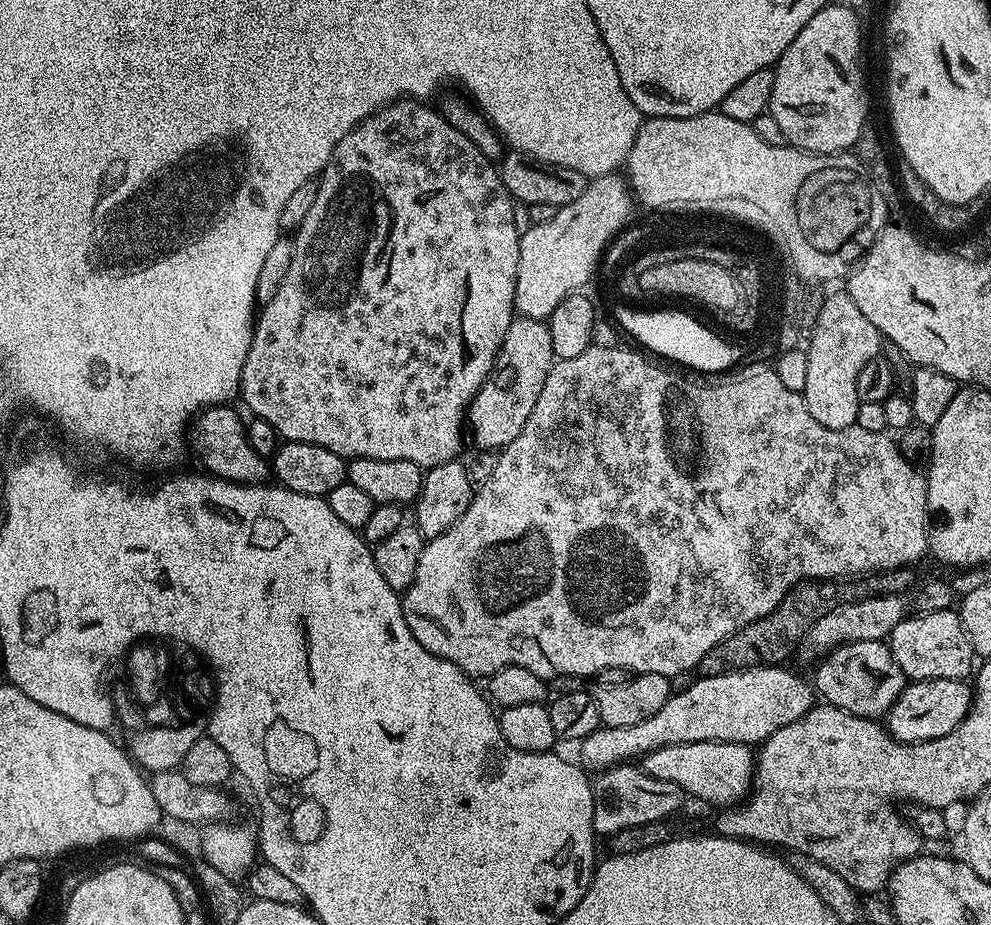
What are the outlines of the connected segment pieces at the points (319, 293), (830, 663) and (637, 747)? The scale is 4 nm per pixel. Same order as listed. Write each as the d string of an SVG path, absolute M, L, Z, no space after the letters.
M416 98L393 100L385 104L383 108L373 112L361 124L357 124L356 127L350 129L346 134L346 138L342 138L342 142L338 142L334 154L328 160L328 165L324 167L323 172L318 177L319 184L314 206L311 206L310 212L306 214L305 220L301 222L298 231L295 233L290 270L286 270L286 278L282 278L282 286L278 286L278 294L274 294L274 298L270 298L270 302L259 309L258 319L254 324L252 341L246 354L244 372L240 375L240 386L242 397L244 396L249 410L252 411L250 412L251 415L268 422L276 430L277 437L283 438L285 441L301 440L318 446L326 446L326 450L334 450L334 454L345 458L365 456L366 458L378 458L379 460L405 460L406 462L419 464L421 469L427 470L435 467L436 464L455 460L461 455L459 453L460 427L465 427L466 409L471 404L472 397L484 385L484 379L488 377L488 371L492 368L492 363L496 360L498 350L502 346L506 330L511 326L514 319L516 267L520 257L520 237L522 232L519 227L516 229L516 216L512 213L514 201L502 182L497 165L489 157L484 156L482 150L478 150L478 146L474 146L474 142L470 142L470 138L466 138L466 134L459 132L449 122L447 115L441 114L439 116L434 109L427 108L424 104L427 103Z
M875 640L842 644L825 656L828 657L816 668L815 691L819 695L821 692L827 703L844 712L869 718L883 717L906 687L904 671L892 657L892 649L887 643Z
M784 666L741 668L721 671L721 676L704 676L681 692L680 689L673 691L666 706L662 706L658 714L646 718L646 722L638 722L638 726L595 728L585 740L579 741L579 763L588 770L607 770L659 748L707 740L759 746L814 706L814 692L809 681L807 684L802 677L786 669Z

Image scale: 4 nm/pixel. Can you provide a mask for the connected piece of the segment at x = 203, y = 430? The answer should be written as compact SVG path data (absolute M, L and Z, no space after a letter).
M209 406L203 409L203 411L201 411L199 415L197 415L195 419L191 421L190 432L192 428L192 448L194 451L196 451L197 458L200 459L201 462L204 463L206 467L208 467L205 469L207 469L207 471L211 473L211 475L219 476L221 480L233 480L235 481L236 484L263 484L265 483L265 481L269 479L270 476L269 461L265 459L263 455L260 455L258 450L254 449L254 447L251 446L250 442L248 441L248 433L246 431L245 421L244 420L240 421L239 414L236 413L234 409L228 407L232 406Z

